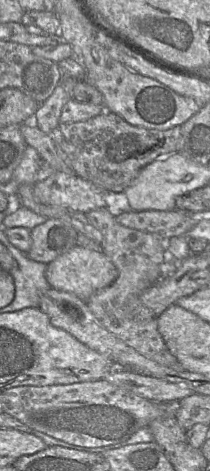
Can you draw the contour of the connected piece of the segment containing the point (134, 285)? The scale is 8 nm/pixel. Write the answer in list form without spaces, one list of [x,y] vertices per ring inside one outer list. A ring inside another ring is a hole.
[[[107,208],[95,209],[86,213],[86,216],[103,235],[99,249],[118,271],[117,279],[111,285],[95,292],[86,301],[89,309],[103,327],[143,356],[161,365],[182,370],[183,367],[168,350],[158,330],[157,318],[140,301],[141,293],[161,278],[161,264],[167,259],[166,240],[157,234],[119,224]]]

